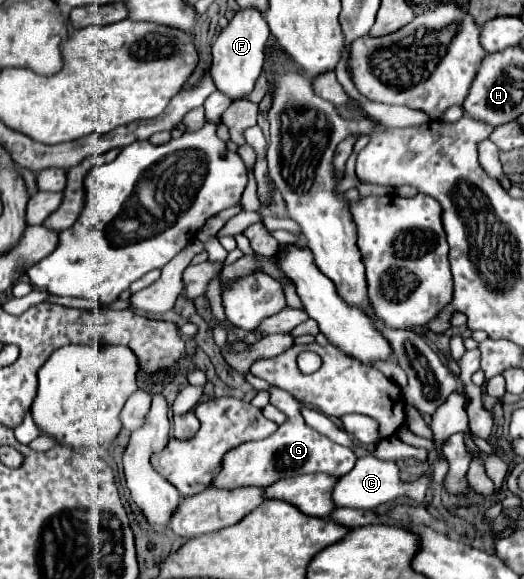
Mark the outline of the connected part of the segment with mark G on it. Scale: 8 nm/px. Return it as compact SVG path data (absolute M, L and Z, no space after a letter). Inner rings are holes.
M245 374L247 382L251 382L255 388L269 392L269 402L277 408L285 408L287 420L265 440L257 442L245 442L239 448L233 448L223 458L223 468L213 480L213 488L241 488L241 486L269 486L281 478L291 478L299 474L311 474L311 472L325 472L329 476L343 476L355 466L355 452L331 442L327 436L321 436L317 430L309 428L299 412L301 404L293 400L287 392L281 388L273 388L265 380L257 380L253 374Z

